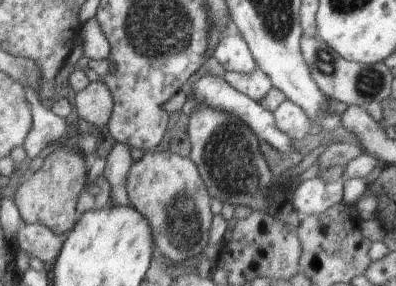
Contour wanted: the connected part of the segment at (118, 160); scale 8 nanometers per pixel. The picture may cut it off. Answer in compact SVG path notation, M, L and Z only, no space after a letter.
M116 142L106 158L103 174L111 185L112 204L130 206L127 194L127 177L134 161L130 148Z

